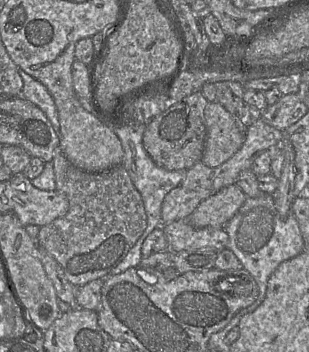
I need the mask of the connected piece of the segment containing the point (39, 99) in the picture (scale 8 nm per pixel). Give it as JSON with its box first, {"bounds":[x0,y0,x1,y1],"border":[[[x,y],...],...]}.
{"bounds":[18,67,60,136],"border":[[[19,67],[18,73],[23,80],[23,89],[21,92],[23,97],[43,111],[59,136],[60,122],[52,95],[41,82]]]}

